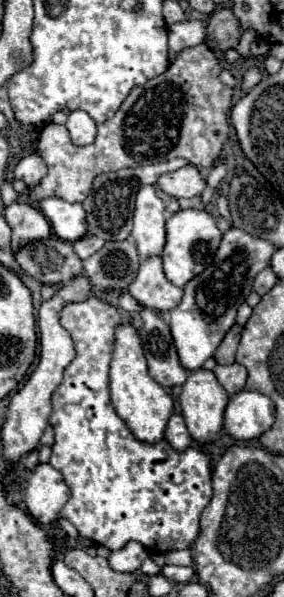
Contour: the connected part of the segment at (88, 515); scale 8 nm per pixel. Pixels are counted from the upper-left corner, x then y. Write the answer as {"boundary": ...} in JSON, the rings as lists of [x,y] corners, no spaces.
{"boundary":[[[90,296],[82,302],[70,302],[60,312],[60,324],[72,336],[76,356],[64,370],[62,384],[52,394],[52,416],[50,424],[56,432],[56,442],[52,446],[50,466],[64,474],[64,482],[70,486],[72,496],[62,508],[80,536],[94,540],[110,550],[124,548],[126,542],[136,540],[148,546],[152,552],[170,552],[178,548],[190,548],[198,534],[198,520],[204,506],[212,498],[212,470],[208,456],[190,446],[184,452],[176,452],[168,442],[146,444],[132,436],[126,424],[118,418],[110,404],[108,390],[108,370],[114,348],[114,332],[124,322],[122,312],[108,300]]]}

